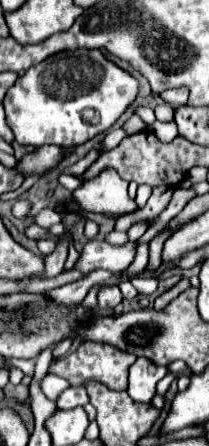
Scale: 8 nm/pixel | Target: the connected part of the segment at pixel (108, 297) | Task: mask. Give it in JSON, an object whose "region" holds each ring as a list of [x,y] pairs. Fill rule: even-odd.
{"region":[[[117,286],[99,290],[99,296],[97,296],[97,298],[99,298],[99,308],[101,308],[101,310],[111,310],[111,308],[115,308],[117,304],[121,304],[121,300],[123,300],[121,290],[119,290]]]}

